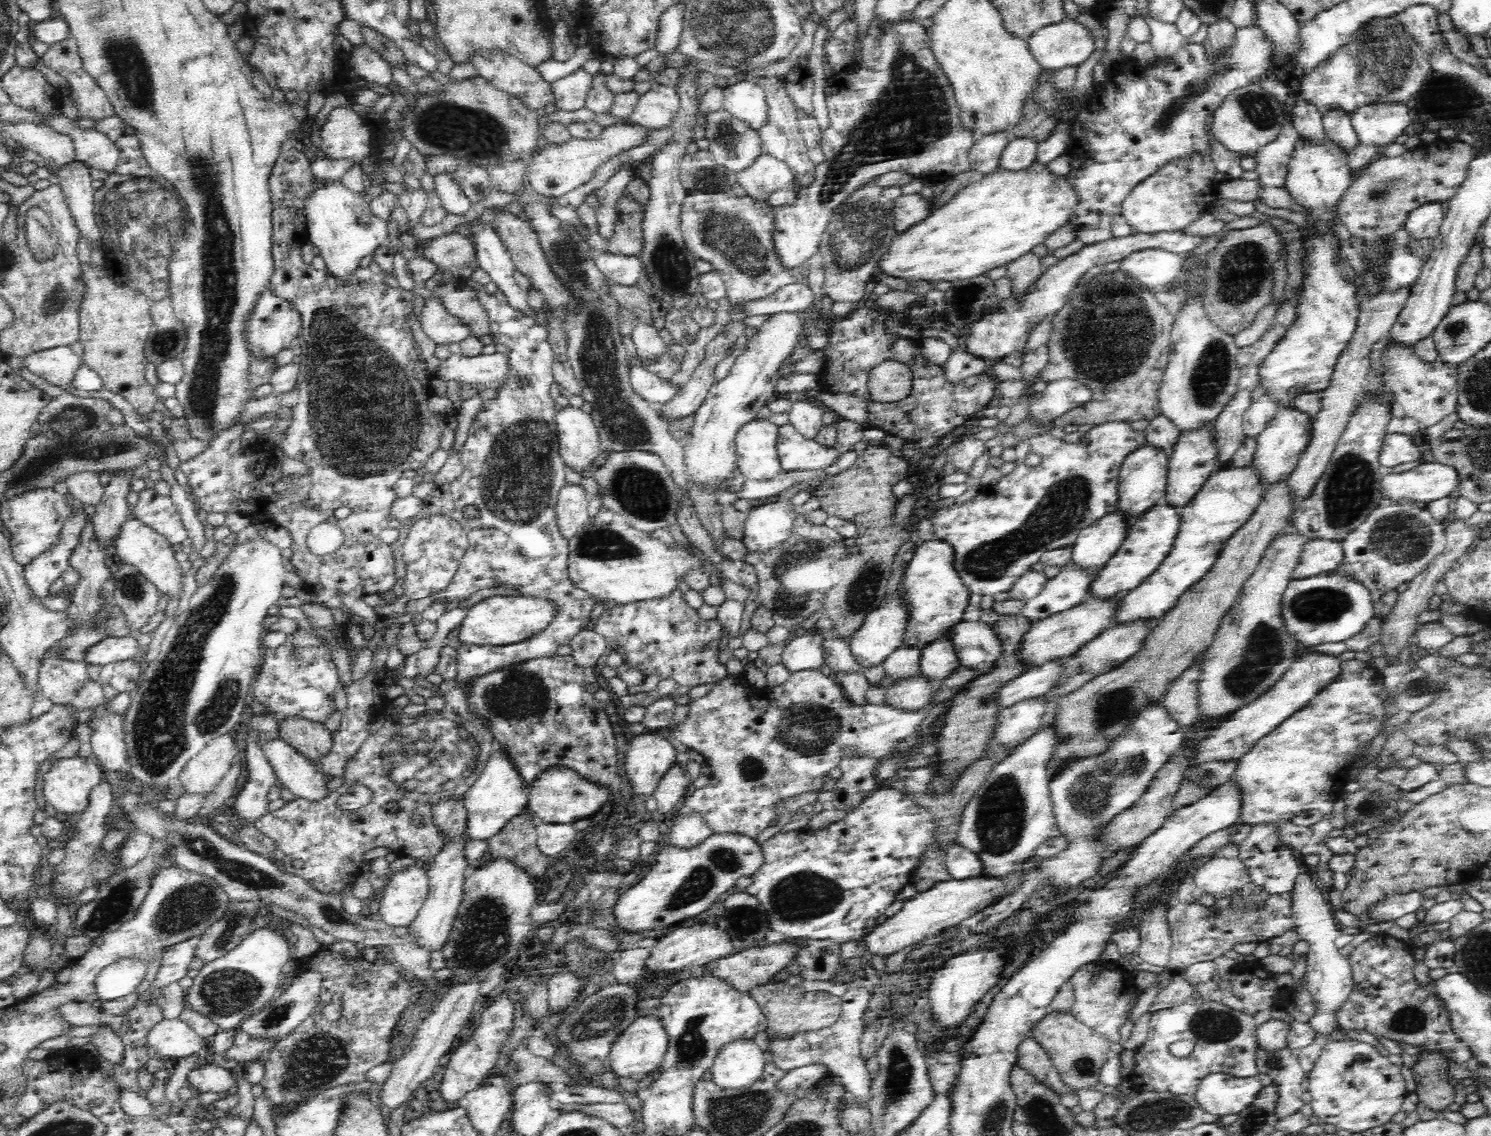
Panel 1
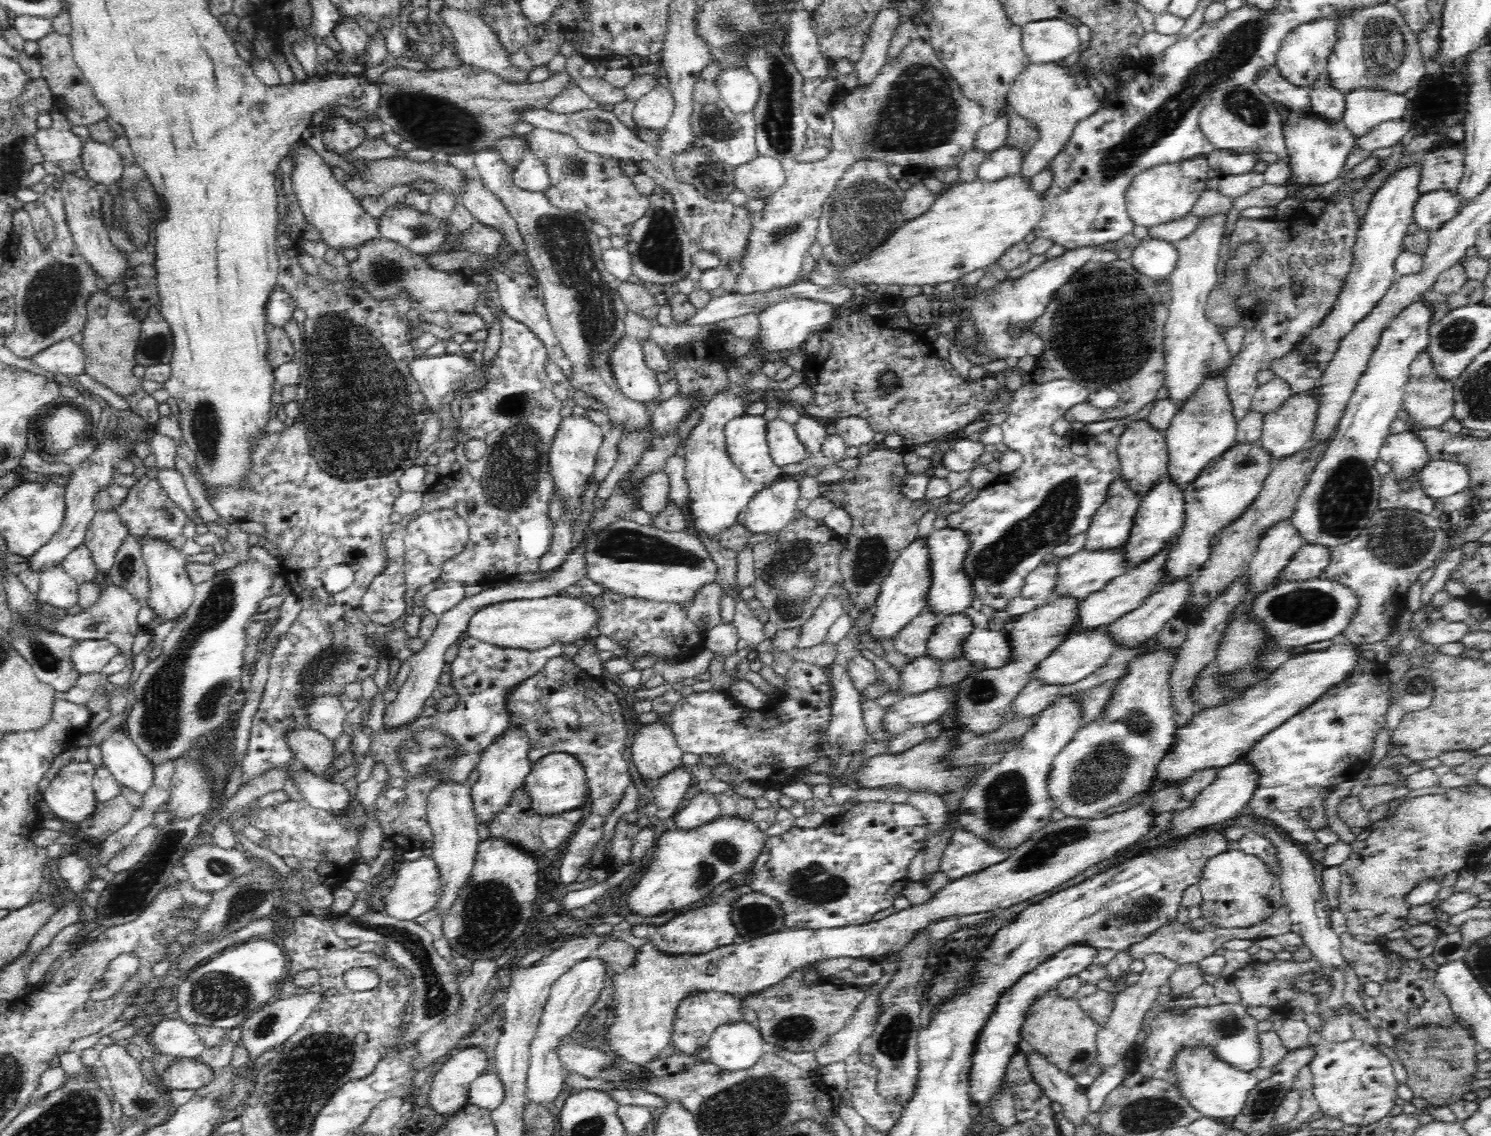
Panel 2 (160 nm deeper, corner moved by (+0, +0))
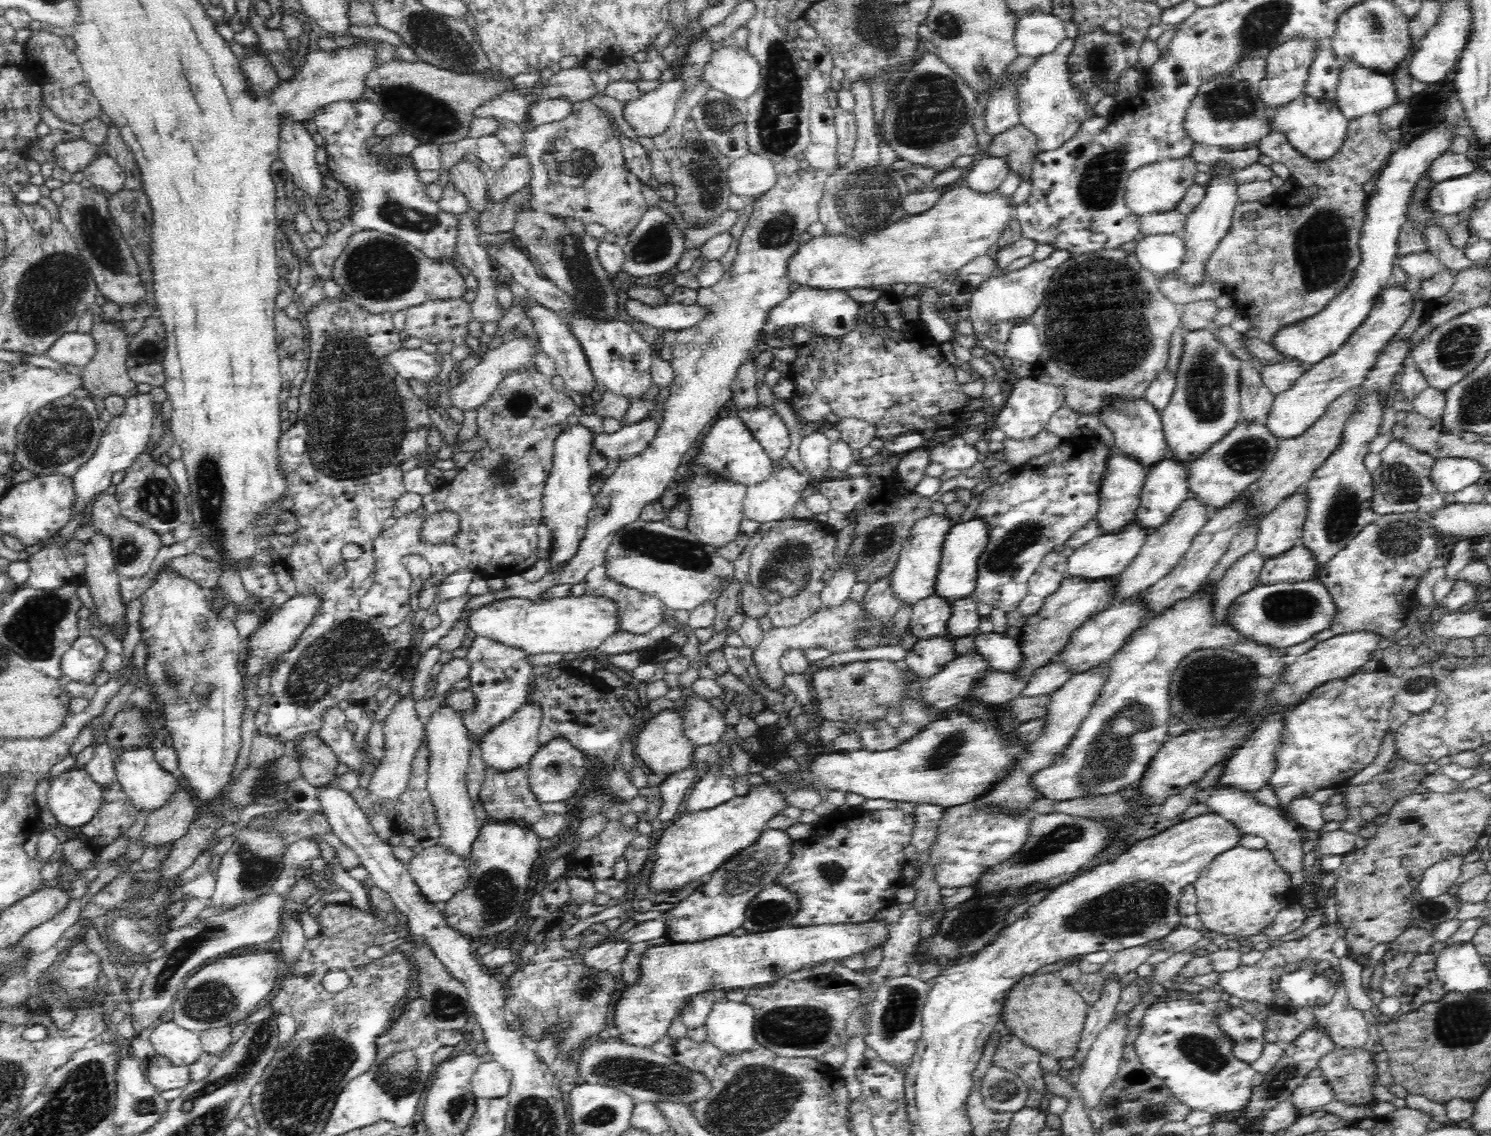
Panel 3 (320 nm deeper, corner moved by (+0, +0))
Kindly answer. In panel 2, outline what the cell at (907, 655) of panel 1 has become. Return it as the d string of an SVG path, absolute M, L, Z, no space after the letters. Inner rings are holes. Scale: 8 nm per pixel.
M924 610L900 632L899 638L894 642L894 650L904 656L906 662L928 656L928 638L932 636L934 628L942 623L942 619L942 616L934 617L934 613Z

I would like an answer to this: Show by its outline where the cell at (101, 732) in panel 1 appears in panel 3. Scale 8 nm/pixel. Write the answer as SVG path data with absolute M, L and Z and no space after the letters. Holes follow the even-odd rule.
M127 746L111 747L111 749L117 783L138 811L150 812L152 809L161 807L174 796L175 790L178 788L177 776L161 770L161 766L155 759L155 750L152 747Z

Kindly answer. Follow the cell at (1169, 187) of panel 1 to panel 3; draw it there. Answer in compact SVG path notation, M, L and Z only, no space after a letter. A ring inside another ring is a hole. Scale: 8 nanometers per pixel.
M1190 157L1177 160L1164 160L1163 162L1144 166L1129 174L1125 192L1125 201L1132 215L1144 217L1148 214L1164 214L1176 210L1188 188L1194 184L1194 178L1198 174L1198 162Z

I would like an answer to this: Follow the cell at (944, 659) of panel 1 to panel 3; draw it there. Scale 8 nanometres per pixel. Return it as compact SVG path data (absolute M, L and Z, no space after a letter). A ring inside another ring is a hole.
M972 598L959 601L952 605L952 612L946 622L948 641L957 642L960 638L969 638L979 631L980 614L977 602Z

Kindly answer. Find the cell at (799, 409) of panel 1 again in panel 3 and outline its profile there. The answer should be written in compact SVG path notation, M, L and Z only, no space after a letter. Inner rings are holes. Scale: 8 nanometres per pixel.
M816 431L802 436L799 445L799 456L816 486L827 478L825 474L829 468L830 443L824 433Z

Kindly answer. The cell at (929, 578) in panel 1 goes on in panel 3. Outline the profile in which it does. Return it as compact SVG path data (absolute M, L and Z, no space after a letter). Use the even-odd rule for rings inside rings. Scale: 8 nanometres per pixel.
M973 518L962 523L952 524L944 535L941 544L941 560L937 574L935 592L940 599L950 603L950 606L959 601L966 601L973 596L977 588L978 558L988 544L987 526L983 520Z

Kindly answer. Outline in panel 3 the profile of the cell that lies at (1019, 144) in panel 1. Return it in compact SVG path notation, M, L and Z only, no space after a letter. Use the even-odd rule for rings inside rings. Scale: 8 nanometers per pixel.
M984 155L974 166L971 165L966 172L968 186L975 191L987 193L995 191L1006 180L1010 166L1006 158Z

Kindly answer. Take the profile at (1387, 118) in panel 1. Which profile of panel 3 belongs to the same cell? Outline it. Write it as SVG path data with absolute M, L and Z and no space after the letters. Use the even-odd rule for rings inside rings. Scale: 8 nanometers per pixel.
M1348 64L1341 71L1335 104L1349 122L1369 115L1381 115L1397 102L1397 91L1389 77L1357 64Z

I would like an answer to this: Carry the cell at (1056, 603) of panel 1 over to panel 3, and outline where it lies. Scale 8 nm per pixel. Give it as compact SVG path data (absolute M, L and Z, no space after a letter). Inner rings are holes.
M1135 522L1128 524L1124 528L1124 532L1120 532L1120 534L1106 534L1106 536L1101 534L1098 538L1094 538L1088 544L1080 546L1080 548L1077 548L1070 554L1070 557L1068 557L1068 577L1090 582L1118 578L1132 563L1132 560L1136 558L1146 540L1146 536L1146 530Z

